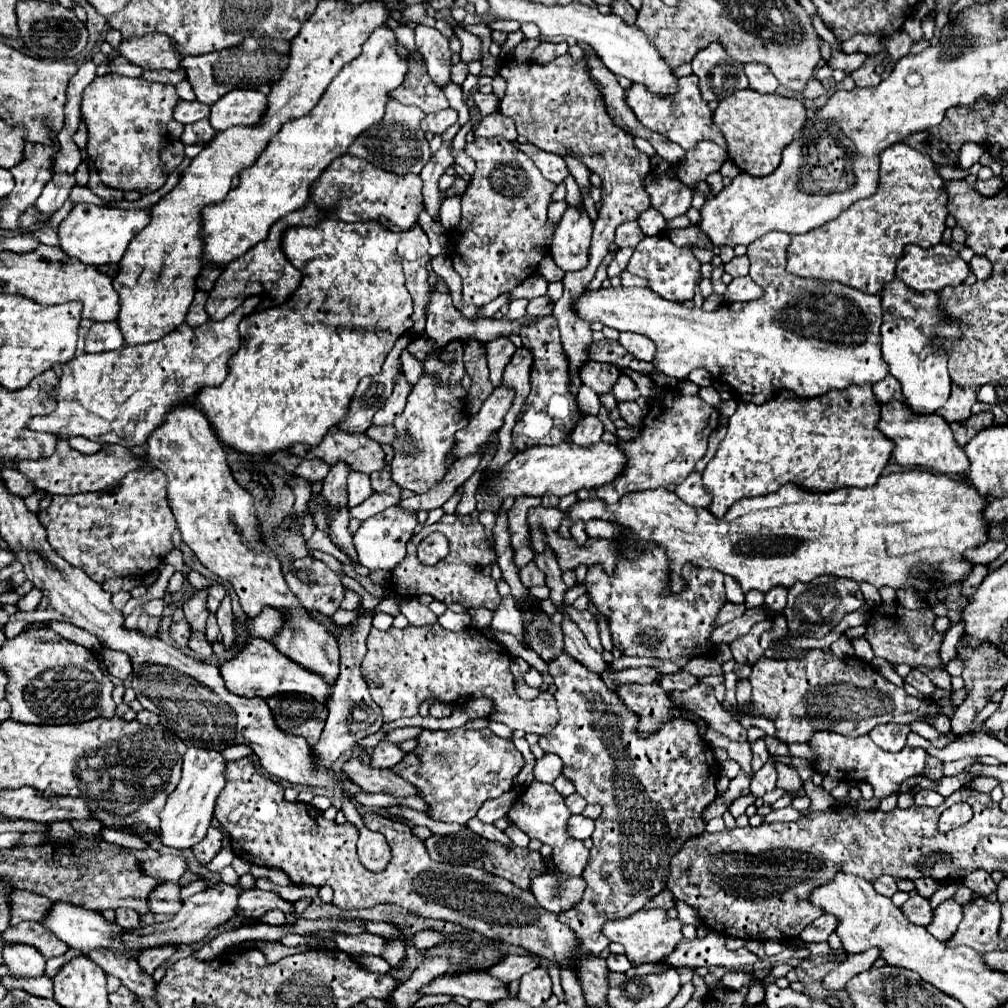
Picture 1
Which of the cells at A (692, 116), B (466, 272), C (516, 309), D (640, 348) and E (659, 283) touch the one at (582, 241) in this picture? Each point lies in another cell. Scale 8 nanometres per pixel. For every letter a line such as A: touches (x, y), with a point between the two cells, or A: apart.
A: apart
B: touches (551, 239)
C: apart
D: apart
E: apart

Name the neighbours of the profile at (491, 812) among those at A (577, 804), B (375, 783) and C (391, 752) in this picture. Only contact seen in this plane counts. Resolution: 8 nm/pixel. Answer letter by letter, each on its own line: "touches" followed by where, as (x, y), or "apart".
A: apart
B: apart
C: apart

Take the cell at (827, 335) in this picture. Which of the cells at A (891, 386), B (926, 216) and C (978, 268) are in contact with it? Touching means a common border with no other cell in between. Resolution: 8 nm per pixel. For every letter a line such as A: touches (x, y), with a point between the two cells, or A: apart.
A: touches (881, 379)
B: touches (818, 278)
C: apart

